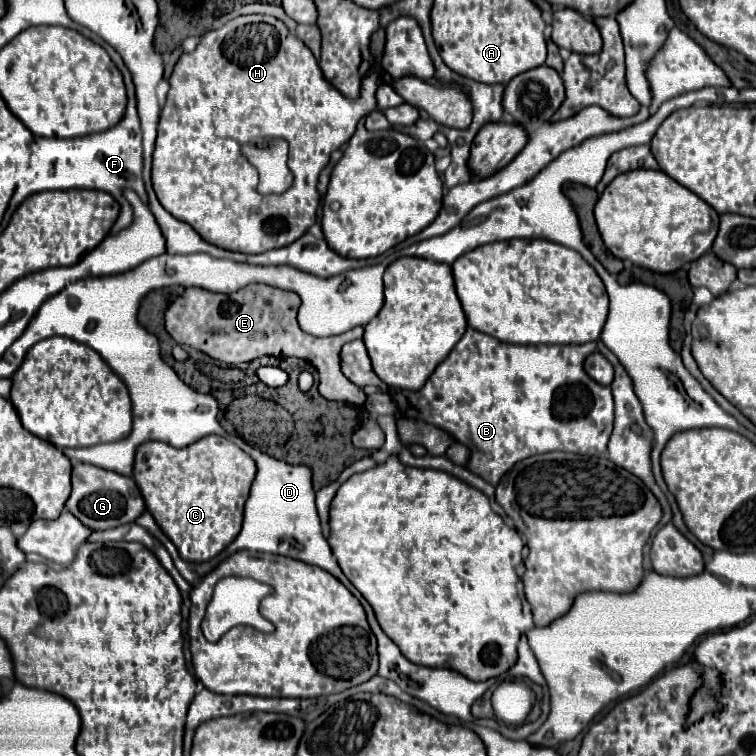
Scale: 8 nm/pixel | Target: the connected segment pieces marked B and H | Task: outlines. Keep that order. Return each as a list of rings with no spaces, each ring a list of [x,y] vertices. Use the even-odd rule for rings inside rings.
[[[467,328],[449,356],[429,376],[425,386],[419,392],[411,394],[409,404],[419,420],[445,430],[457,442],[465,444],[471,452],[465,468],[485,478],[493,486],[497,486],[503,474],[507,474],[517,462],[527,456],[553,450],[583,456],[601,456],[607,450],[607,442],[613,430],[613,396],[609,386],[597,384],[583,370],[585,358],[595,350],[595,342],[571,346],[515,346]]]
[[[239,16],[223,28],[207,32],[193,52],[181,54],[169,78],[167,102],[161,110],[153,152],[153,188],[159,200],[163,200],[163,208],[175,218],[187,220],[207,242],[233,252],[259,254],[295,242],[315,224],[319,206],[317,180],[331,152],[355,134],[361,118],[377,110],[375,90],[380,78],[375,70],[363,79],[360,97],[352,100],[323,80],[323,72],[315,56],[311,56],[311,50],[299,38],[291,36],[287,26],[273,16]],[[275,138],[287,140],[289,144],[287,166],[293,174],[293,184],[283,194],[263,196],[255,188],[259,182],[257,170],[241,154],[241,148],[245,144],[267,146]]]

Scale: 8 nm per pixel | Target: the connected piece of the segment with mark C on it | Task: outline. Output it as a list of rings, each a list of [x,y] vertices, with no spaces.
[[[205,436],[187,448],[173,448],[165,442],[143,442],[135,454],[133,480],[143,492],[143,500],[159,528],[177,546],[179,554],[187,562],[205,562],[227,548],[241,530],[243,506],[249,496],[253,476],[257,472],[249,454],[237,448],[233,442],[221,436]]]

